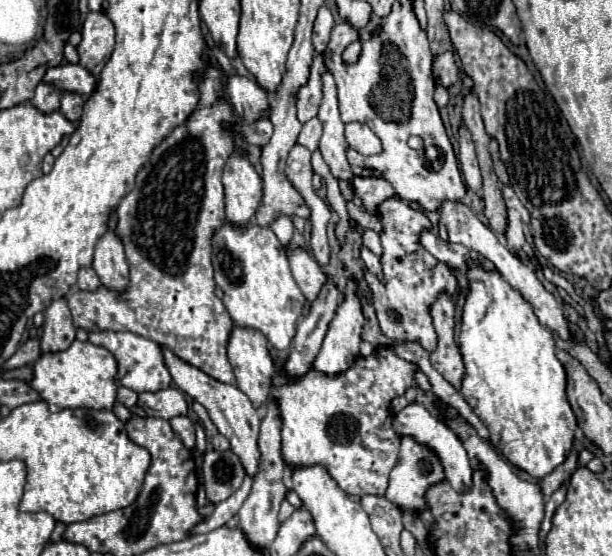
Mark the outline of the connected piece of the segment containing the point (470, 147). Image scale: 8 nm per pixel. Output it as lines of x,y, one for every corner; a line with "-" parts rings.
462,125
460,131
460,155
458,155
458,161
460,161
460,169
462,169
462,175
464,175
464,181
466,185
472,189
472,191
478,191
482,187
482,177
480,177
480,169
478,169
478,161
476,161
476,153
474,153
474,143
472,143
472,137
470,137
470,131

